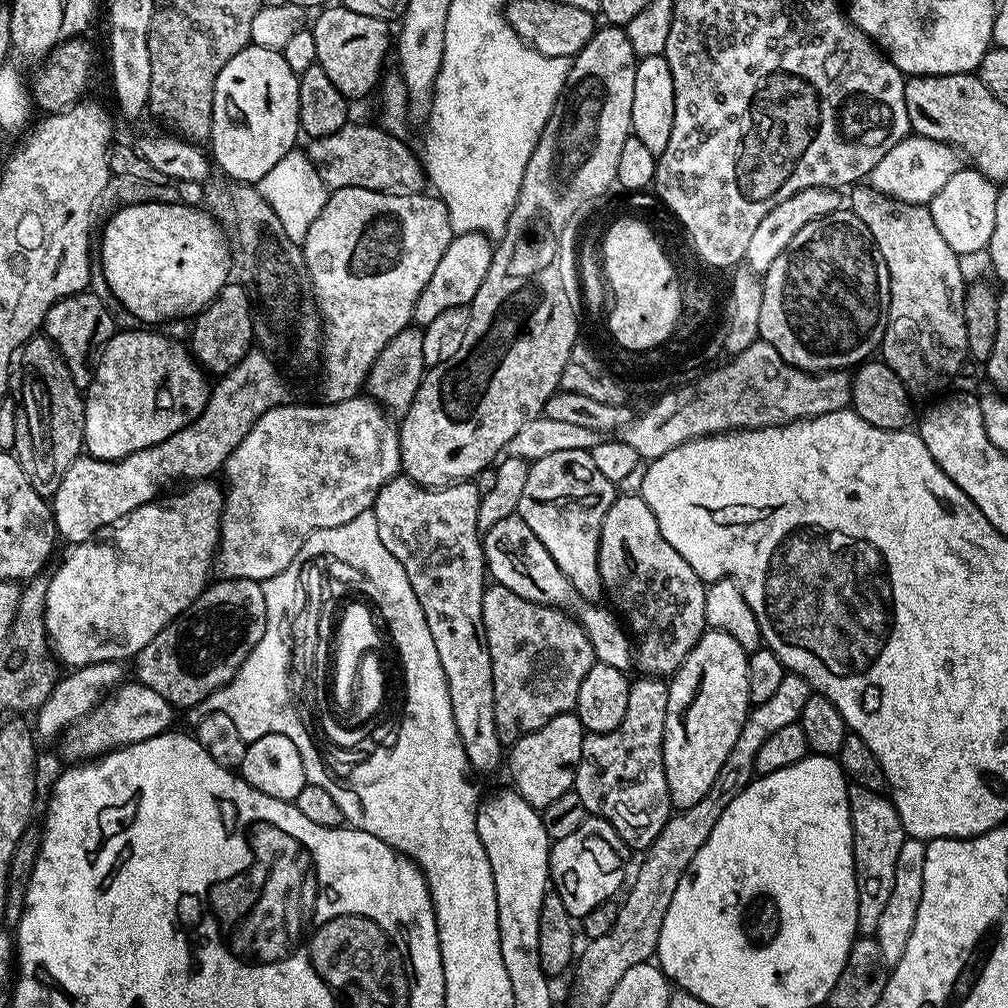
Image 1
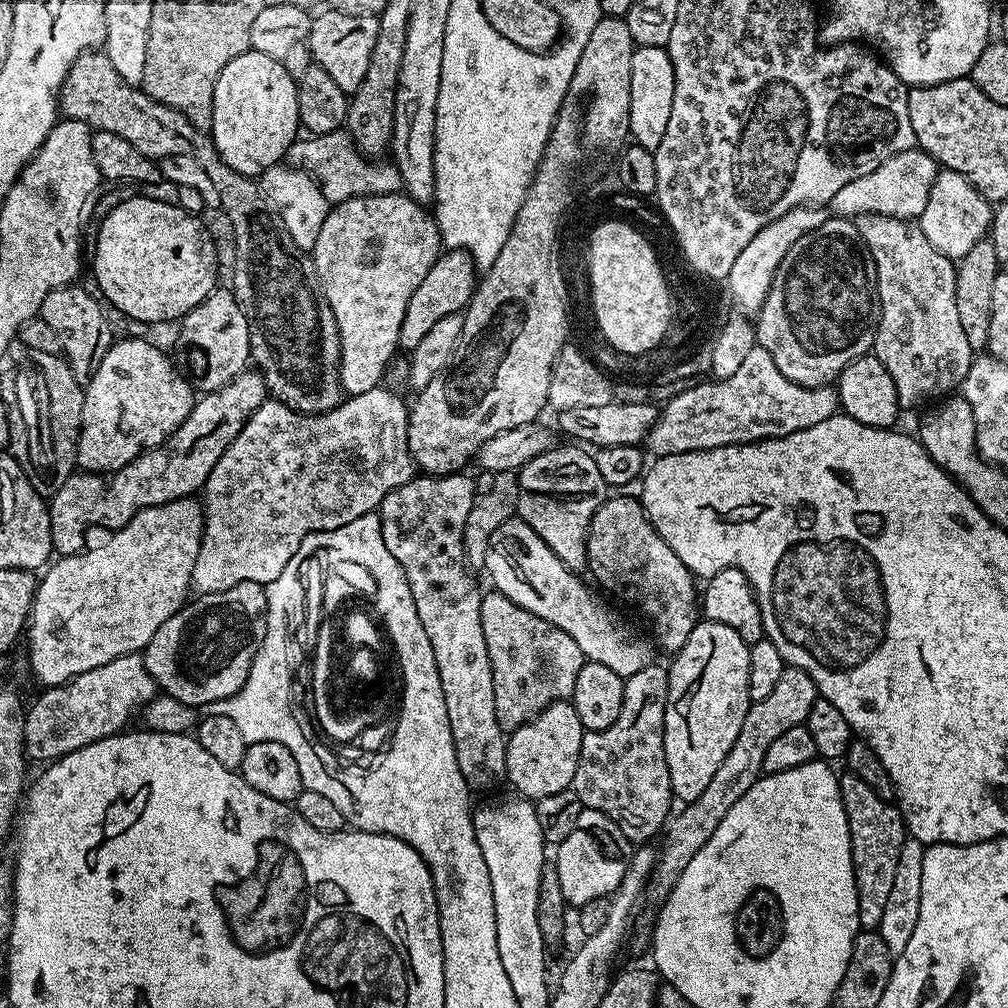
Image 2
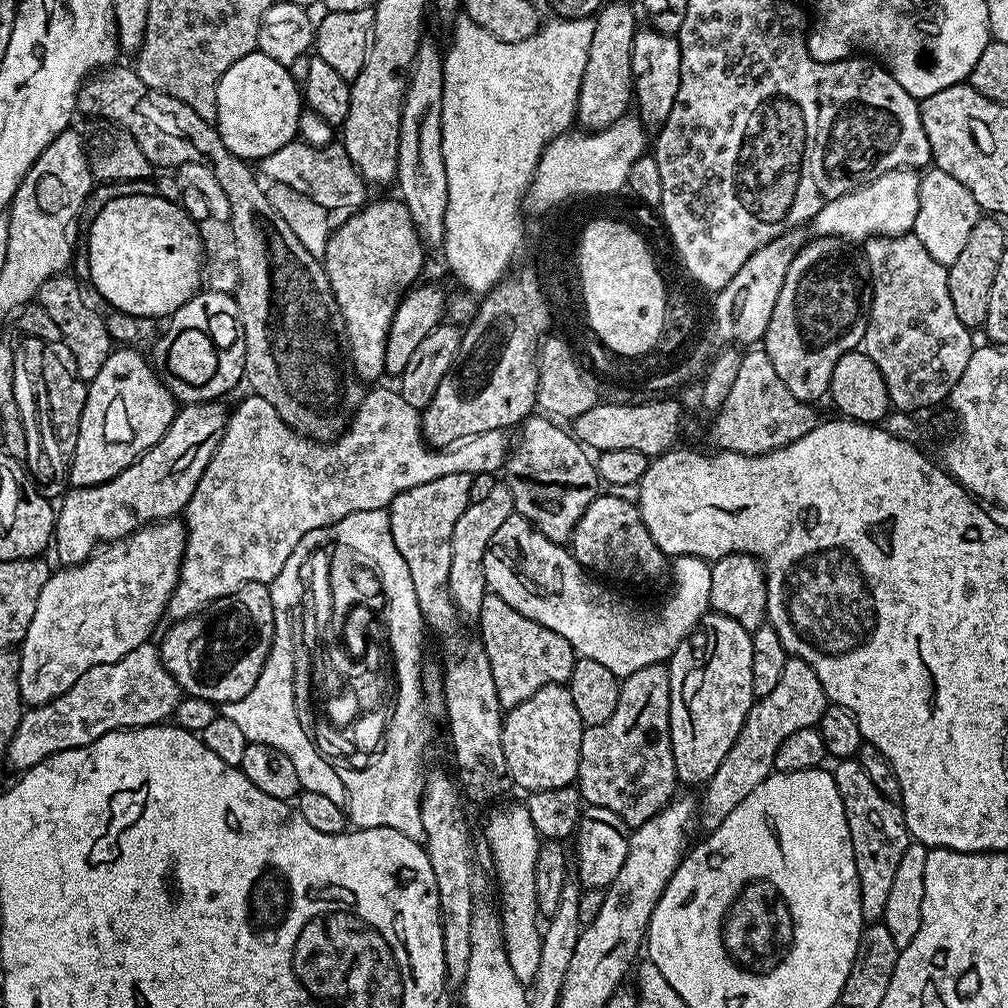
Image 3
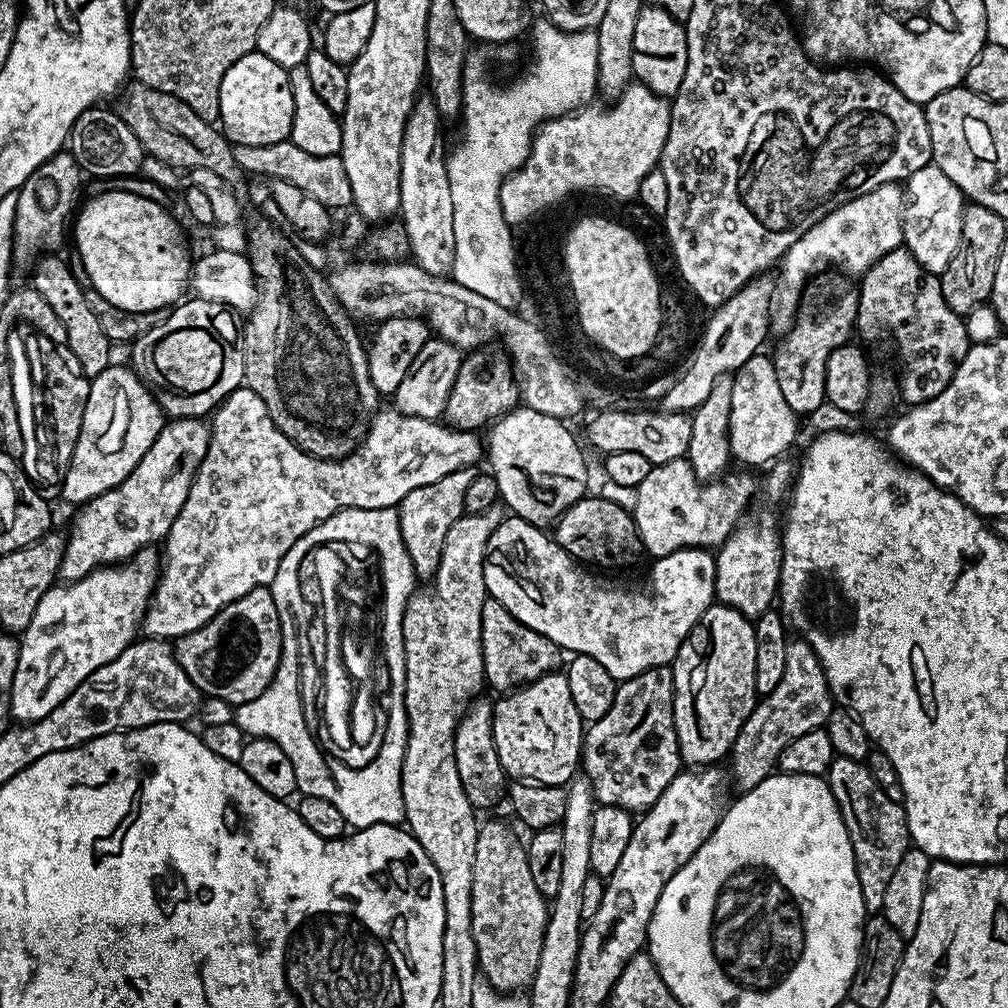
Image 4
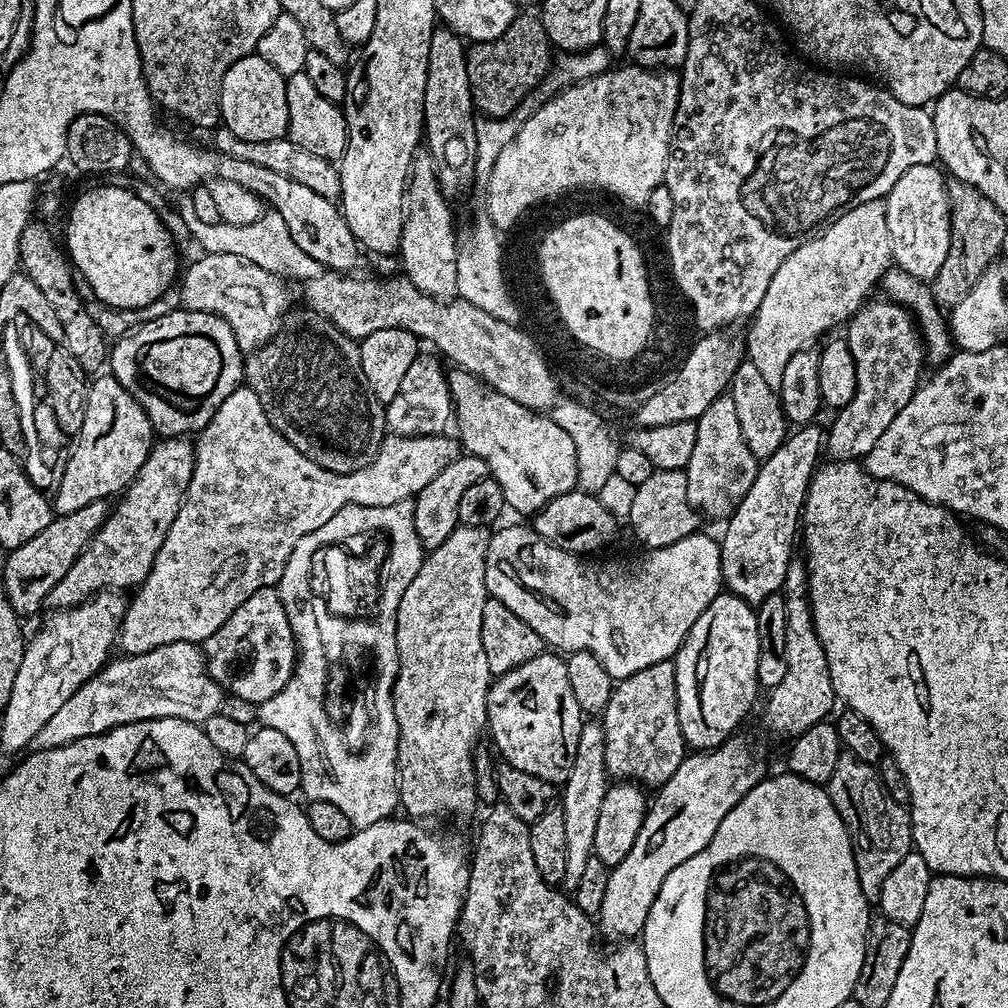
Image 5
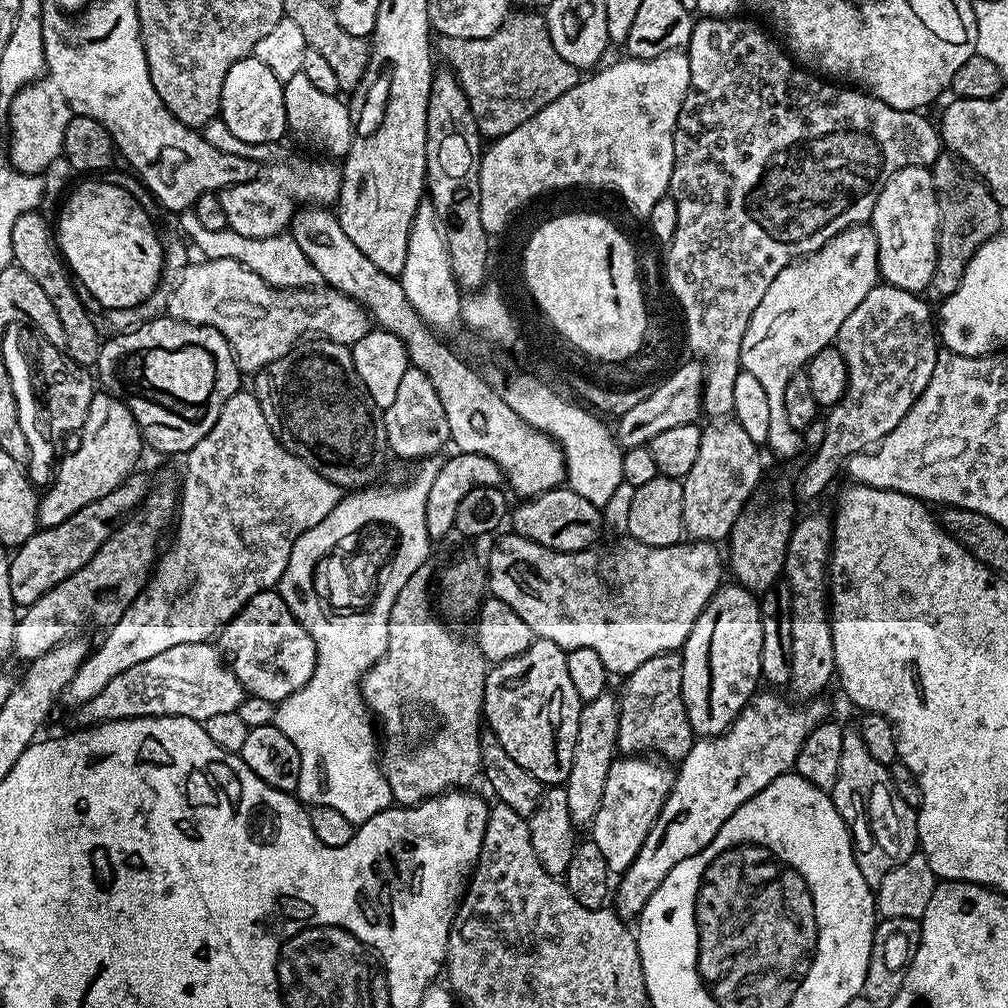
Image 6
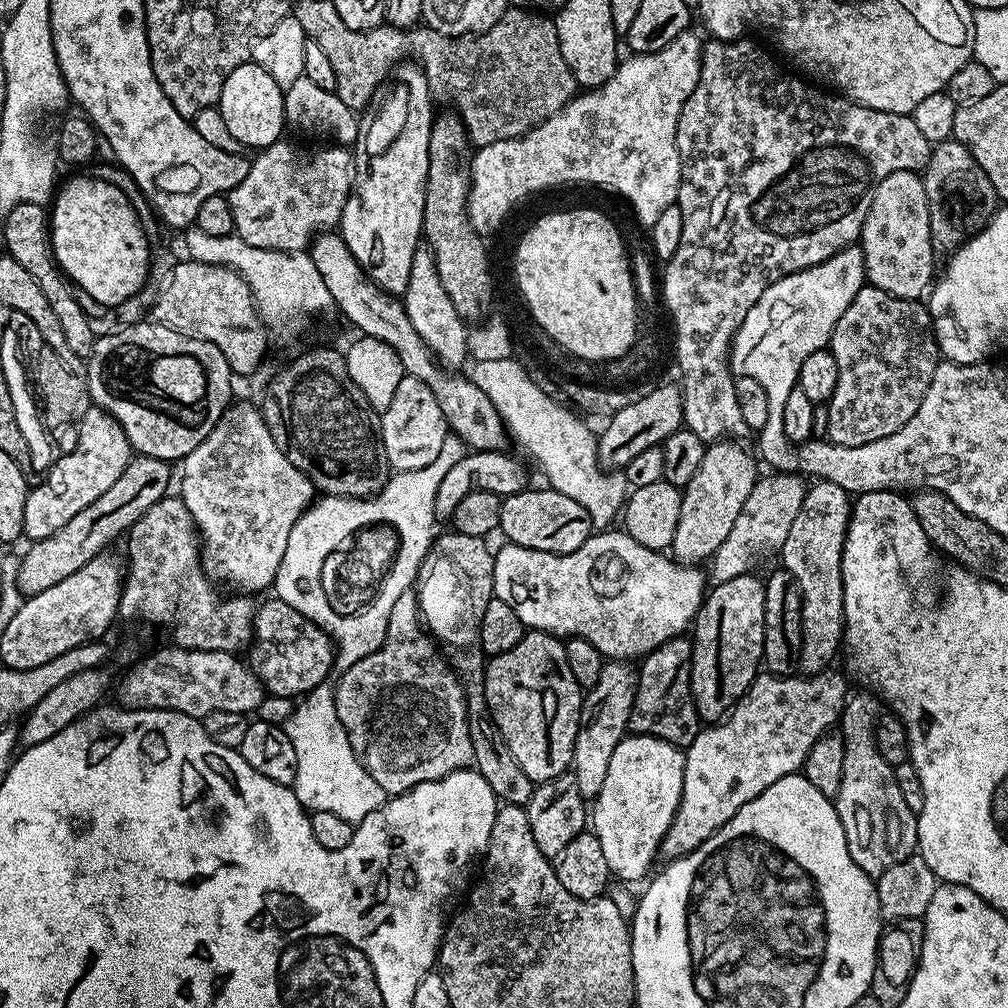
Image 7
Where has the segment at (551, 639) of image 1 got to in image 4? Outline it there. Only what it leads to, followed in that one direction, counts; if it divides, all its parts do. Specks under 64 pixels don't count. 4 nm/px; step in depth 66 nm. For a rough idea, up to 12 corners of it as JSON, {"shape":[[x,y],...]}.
{"shape":[[496,600],[482,606],[489,689],[507,694],[561,667],[557,644]]}

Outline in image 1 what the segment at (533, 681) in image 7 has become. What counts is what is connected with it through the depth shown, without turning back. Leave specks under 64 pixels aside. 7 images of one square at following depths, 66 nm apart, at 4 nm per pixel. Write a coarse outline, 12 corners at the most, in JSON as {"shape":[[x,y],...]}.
{"shape":[[575,711],[511,745],[515,791],[543,810],[573,791],[584,727]]}

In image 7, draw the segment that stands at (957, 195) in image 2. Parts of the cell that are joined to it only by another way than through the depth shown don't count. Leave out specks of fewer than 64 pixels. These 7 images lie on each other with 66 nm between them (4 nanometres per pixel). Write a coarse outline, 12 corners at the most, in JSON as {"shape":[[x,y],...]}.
{"shape":[[924,177],[872,195],[858,244],[871,287],[907,300],[934,280]]}

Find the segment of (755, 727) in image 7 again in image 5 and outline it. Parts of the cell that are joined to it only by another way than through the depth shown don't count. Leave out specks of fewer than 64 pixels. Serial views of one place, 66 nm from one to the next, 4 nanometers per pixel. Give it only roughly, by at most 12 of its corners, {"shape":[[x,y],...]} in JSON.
{"shape":[[733,734],[685,755],[622,862],[598,932],[639,937],[666,874],[765,775]]}

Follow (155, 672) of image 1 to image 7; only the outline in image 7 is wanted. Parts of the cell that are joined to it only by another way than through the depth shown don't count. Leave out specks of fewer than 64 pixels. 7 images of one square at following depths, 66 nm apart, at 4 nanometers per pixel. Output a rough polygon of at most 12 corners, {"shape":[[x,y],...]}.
{"shape":[[294,606],[256,610],[250,667],[271,695],[329,679],[334,641]]}

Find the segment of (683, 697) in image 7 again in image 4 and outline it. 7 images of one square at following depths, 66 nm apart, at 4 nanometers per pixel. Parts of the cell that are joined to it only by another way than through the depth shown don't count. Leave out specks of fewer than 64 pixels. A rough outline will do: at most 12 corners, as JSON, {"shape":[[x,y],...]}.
{"shape":[[671,667],[587,725],[597,805],[643,814],[682,771]]}

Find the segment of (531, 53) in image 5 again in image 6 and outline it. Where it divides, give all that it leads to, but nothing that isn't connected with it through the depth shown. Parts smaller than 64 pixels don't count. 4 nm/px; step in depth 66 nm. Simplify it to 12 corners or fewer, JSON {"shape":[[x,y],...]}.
{"shape":[[539,11],[438,52],[484,138],[510,134],[581,73]]}

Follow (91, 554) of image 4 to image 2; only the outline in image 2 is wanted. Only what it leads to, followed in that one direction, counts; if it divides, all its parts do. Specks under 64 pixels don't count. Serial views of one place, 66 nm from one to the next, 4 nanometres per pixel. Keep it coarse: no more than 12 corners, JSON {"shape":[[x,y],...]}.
{"shape":[[245,370],[203,393],[176,432],[100,484],[50,496],[53,549],[199,493],[269,390]]}

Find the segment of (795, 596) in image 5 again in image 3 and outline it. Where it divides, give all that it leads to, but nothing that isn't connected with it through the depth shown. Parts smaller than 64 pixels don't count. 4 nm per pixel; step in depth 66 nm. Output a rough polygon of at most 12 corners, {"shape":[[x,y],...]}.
{"shape":[[802,658],[753,703],[698,800],[710,833],[829,703]]}

